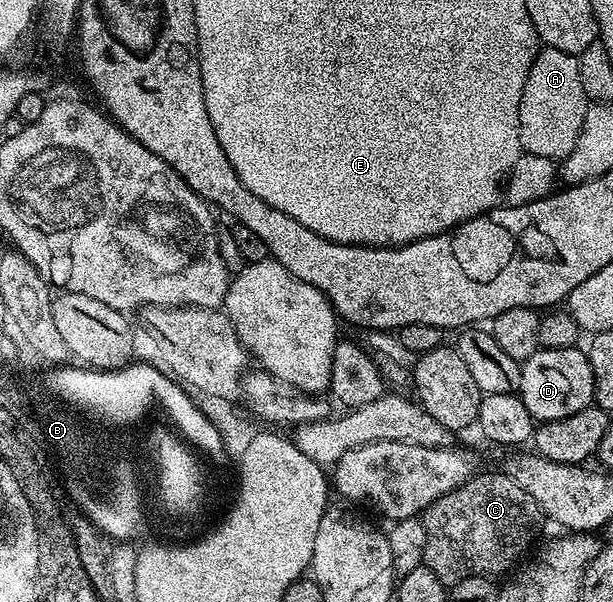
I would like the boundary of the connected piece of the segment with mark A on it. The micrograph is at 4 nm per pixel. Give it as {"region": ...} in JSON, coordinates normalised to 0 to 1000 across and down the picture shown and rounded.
{"region":[[[899,75],[883,80],[847,164],[847,234],[856,254],[918,266],[933,251],[962,166],[949,146],[945,96]]]}

